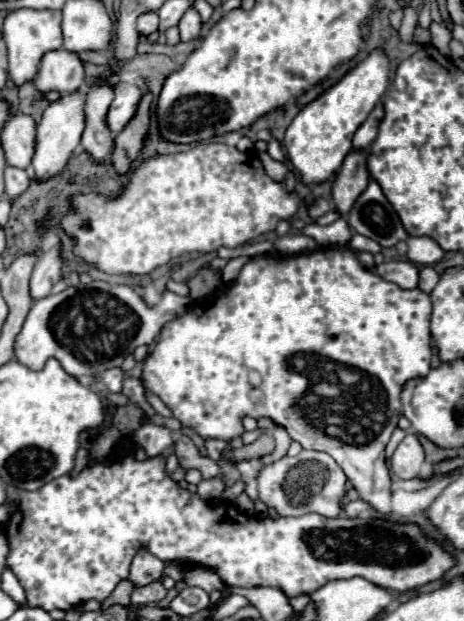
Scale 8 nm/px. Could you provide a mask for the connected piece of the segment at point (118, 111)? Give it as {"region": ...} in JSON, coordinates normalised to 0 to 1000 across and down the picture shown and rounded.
{"region":[[[267,130],[246,137],[246,163],[228,182],[228,201],[241,214],[254,214],[263,201],[289,188],[289,176],[306,156],[306,143],[293,137],[276,137]]]}

